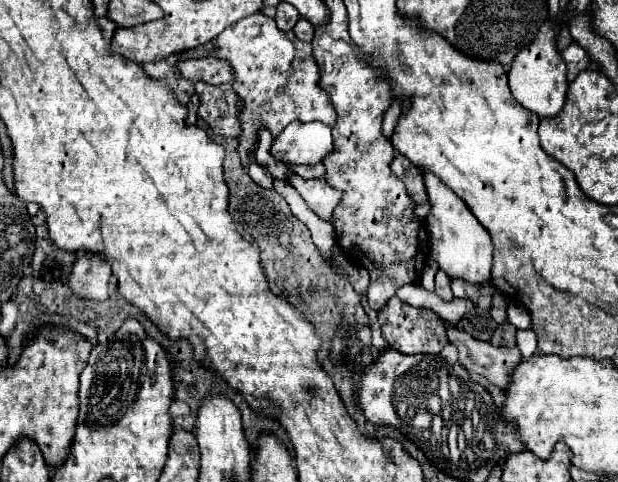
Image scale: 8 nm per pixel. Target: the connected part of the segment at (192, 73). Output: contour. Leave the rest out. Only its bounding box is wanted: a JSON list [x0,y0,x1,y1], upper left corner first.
[175,58,231,84]

